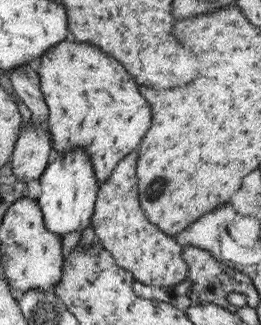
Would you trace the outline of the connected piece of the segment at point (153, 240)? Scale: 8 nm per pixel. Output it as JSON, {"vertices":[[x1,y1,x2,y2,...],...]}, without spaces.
{"vertices":[[131,152,119,160,107,181,98,186,90,225,100,248,113,256,119,268,130,272,134,281,155,287,169,287,185,279,187,265,182,259,181,247,174,237,151,224,139,206,135,154,137,152]]}

